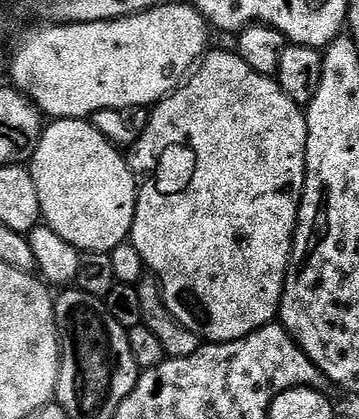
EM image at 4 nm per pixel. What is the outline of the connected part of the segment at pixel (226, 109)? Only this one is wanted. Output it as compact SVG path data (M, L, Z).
M209 51L197 63L194 71L177 87L168 93L159 104L151 109L148 125L138 142L131 149L130 163L132 173L142 183L136 194L136 213L132 223L130 243L142 254L145 265L157 276L162 289L164 306L174 319L190 331L199 335L201 341L225 344L254 330L271 324L280 311L280 299L284 293L284 279L288 276L288 266L292 259L292 245L296 238L296 220L300 216L300 199L304 193L306 174L306 138L308 137L308 118L305 109L295 104L281 90L279 84L270 76L250 70L246 62L235 51Z

